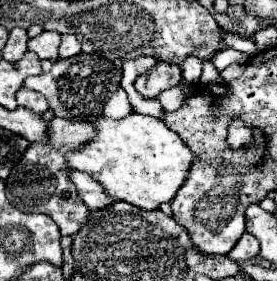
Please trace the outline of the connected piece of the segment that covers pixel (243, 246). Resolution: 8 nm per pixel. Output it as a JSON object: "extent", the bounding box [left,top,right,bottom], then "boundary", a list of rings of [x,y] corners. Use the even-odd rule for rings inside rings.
{"extent":[227,232,259,262],"boundary":[[[245,232],[235,244],[235,250],[231,250],[231,254],[227,256],[235,262],[245,262],[245,260],[253,260],[257,254],[259,254],[259,242],[251,234]]]}

